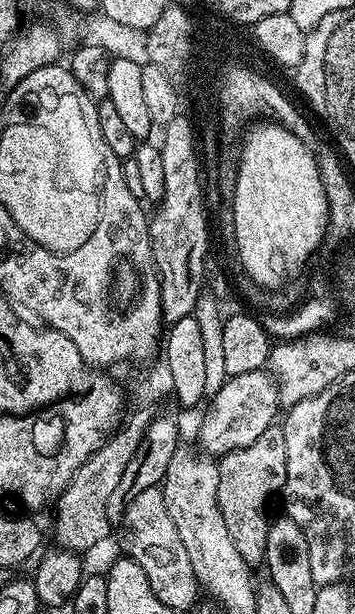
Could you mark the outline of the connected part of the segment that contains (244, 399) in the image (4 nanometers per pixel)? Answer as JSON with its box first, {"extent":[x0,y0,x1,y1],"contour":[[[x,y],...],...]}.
{"extent":[197,369,281,455],"contour":[[[263,369],[228,377],[221,389],[210,398],[209,403],[211,406],[199,425],[197,442],[198,448],[208,455],[222,455],[237,451],[241,447],[249,447],[253,439],[258,439],[270,425],[276,424],[281,413],[279,387],[270,372]]]}

